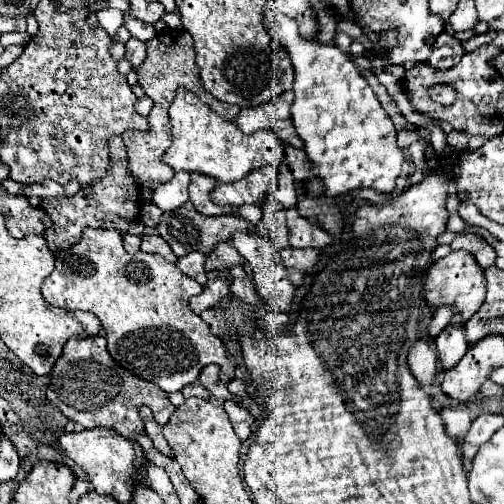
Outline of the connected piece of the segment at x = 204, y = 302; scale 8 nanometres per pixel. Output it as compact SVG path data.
M226 269L208 273L208 283L206 283L204 291L190 299L192 311L200 315L204 309L214 307L222 297L226 297L230 293L230 285L232 285L232 279L230 279L230 273L226 273Z

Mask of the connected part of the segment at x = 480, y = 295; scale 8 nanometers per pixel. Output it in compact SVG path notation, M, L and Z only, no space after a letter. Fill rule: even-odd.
M452 251L450 255L436 261L428 269L426 281L424 281L424 297L426 297L428 305L434 307L434 309L442 307L442 305L450 305L452 313L458 315L458 319L450 321L450 323L462 323L464 325L478 311L478 307L482 307L482 303L484 303L484 297L486 297L484 271L476 263L472 253L468 253L468 251Z

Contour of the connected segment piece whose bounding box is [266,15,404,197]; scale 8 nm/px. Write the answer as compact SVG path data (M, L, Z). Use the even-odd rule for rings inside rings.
M270 15L266 29L292 59L292 123L304 141L308 159L314 163L314 175L324 183L324 193L336 197L360 187L370 187L386 195L392 193L396 179L400 177L404 151L396 143L392 119L382 109L366 79L358 73L358 67L340 51L340 47L300 37L296 21L284 19L284 15Z

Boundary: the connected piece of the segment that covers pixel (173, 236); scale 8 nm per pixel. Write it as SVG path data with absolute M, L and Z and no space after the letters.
M186 203L184 207L176 209L176 211L168 211L162 215L160 219L160 225L156 227L156 233L166 239L166 243L172 247L172 251L182 257L190 251L200 251L200 253L210 253L218 243L222 241L228 241L232 239L232 235L236 231L254 231L256 227L252 223L248 223L246 219L242 217L236 217L236 215L222 215L222 217L206 217L206 215L200 215L192 203Z

